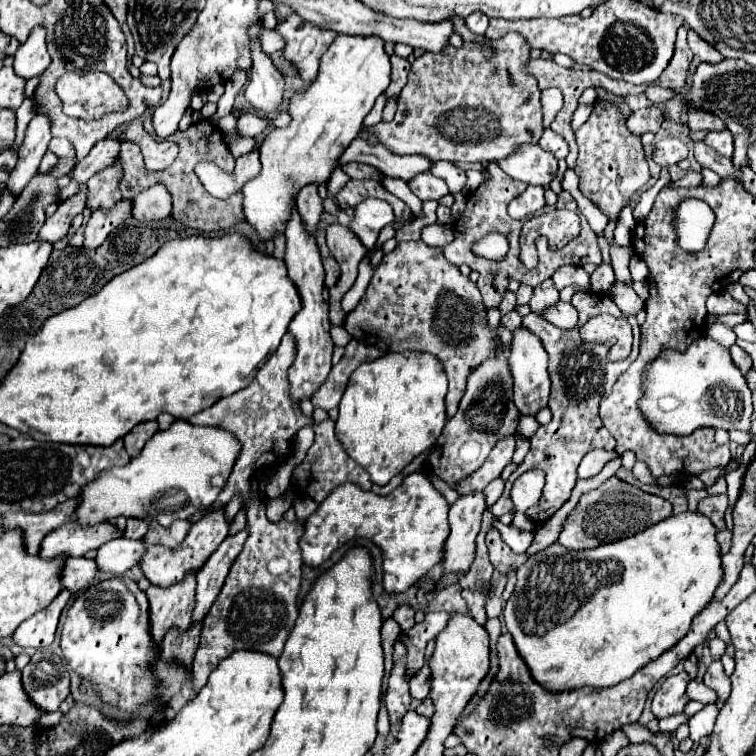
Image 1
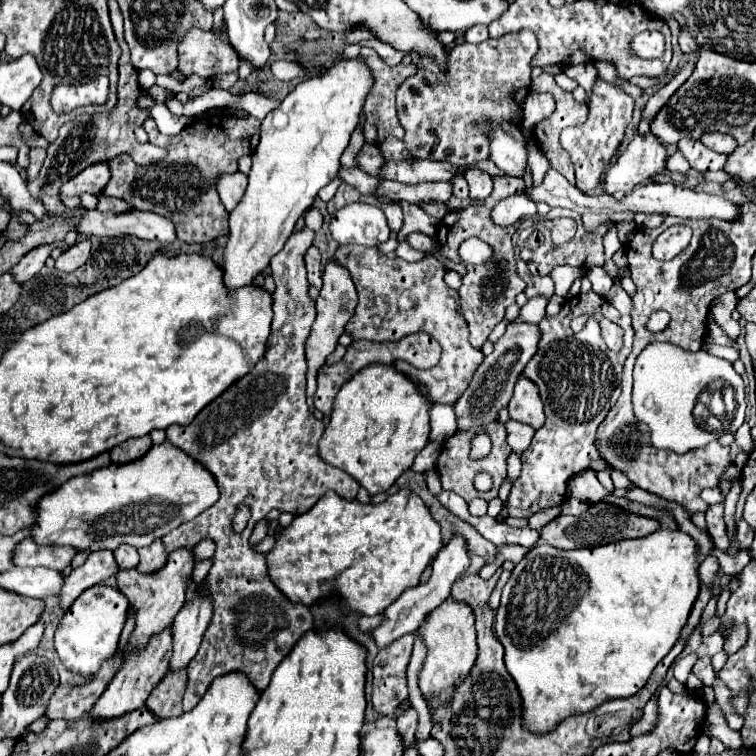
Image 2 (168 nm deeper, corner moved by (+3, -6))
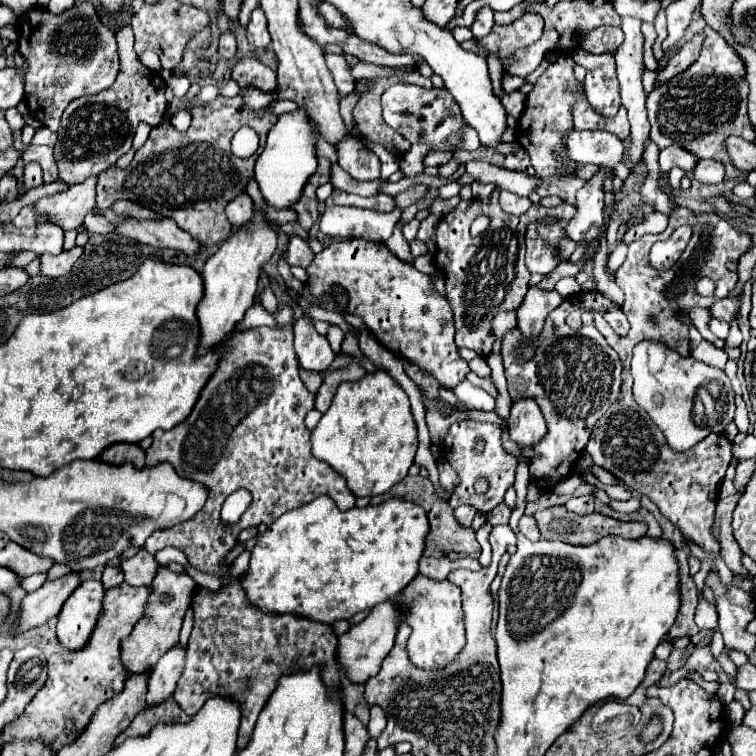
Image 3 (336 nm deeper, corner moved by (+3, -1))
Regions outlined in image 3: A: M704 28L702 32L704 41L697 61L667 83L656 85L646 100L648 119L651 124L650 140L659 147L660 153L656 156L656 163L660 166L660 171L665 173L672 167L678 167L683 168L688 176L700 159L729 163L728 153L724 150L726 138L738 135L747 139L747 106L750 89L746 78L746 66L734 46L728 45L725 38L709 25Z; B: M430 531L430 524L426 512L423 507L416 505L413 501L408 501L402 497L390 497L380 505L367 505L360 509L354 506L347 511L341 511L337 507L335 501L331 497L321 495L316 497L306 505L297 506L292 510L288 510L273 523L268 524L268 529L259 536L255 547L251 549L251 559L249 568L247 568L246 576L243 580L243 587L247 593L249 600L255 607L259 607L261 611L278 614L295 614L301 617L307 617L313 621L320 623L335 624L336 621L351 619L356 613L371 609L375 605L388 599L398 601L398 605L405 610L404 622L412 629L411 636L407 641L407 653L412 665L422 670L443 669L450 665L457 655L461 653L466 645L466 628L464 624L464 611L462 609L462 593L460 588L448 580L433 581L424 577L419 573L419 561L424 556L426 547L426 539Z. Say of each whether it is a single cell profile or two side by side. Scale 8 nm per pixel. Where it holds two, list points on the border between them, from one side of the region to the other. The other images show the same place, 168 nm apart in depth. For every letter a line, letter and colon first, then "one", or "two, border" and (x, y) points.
A: two, border (660, 150), (669, 145), (676, 145), (693, 152), (700, 158)
B: two, border (419, 575), (417, 574), (395, 599)

